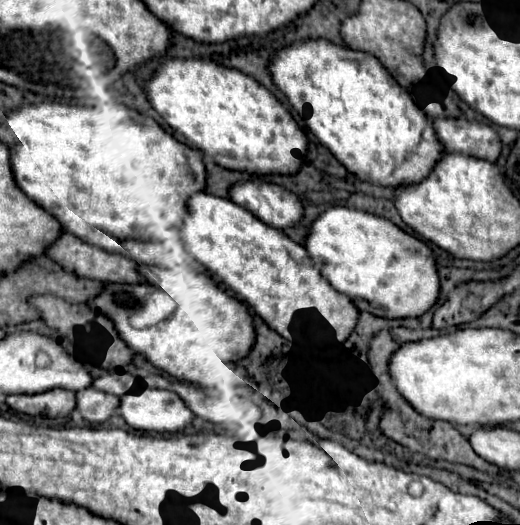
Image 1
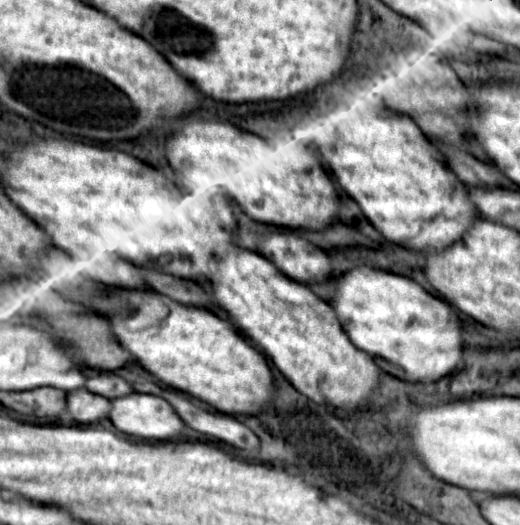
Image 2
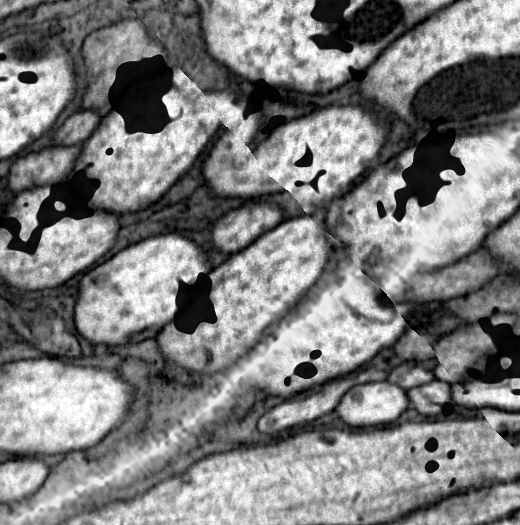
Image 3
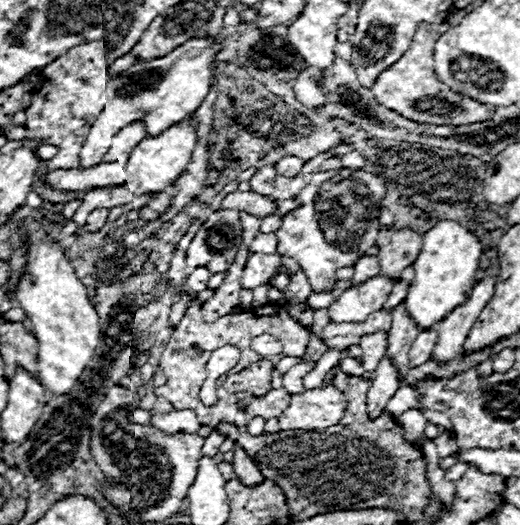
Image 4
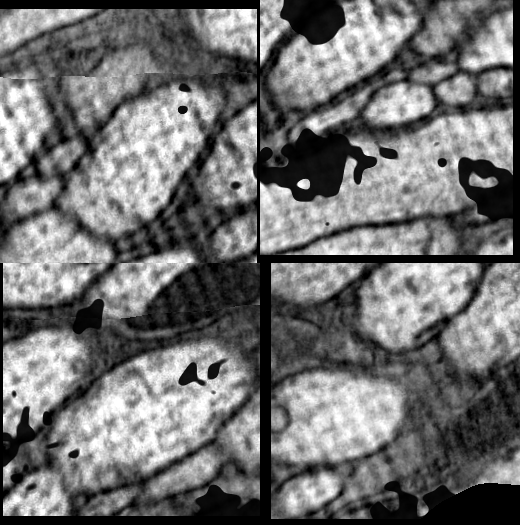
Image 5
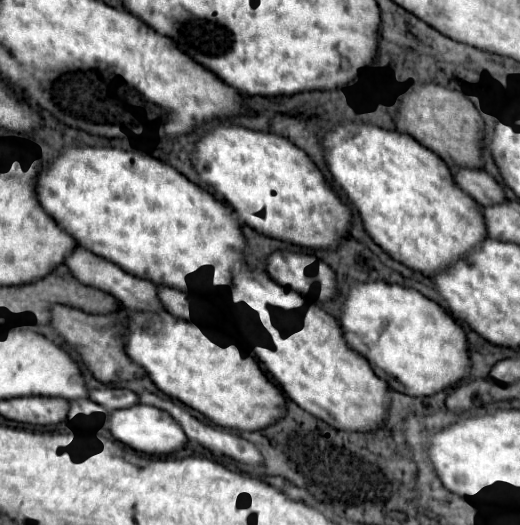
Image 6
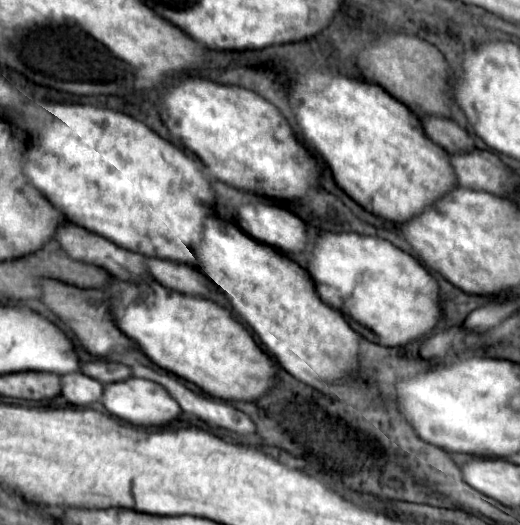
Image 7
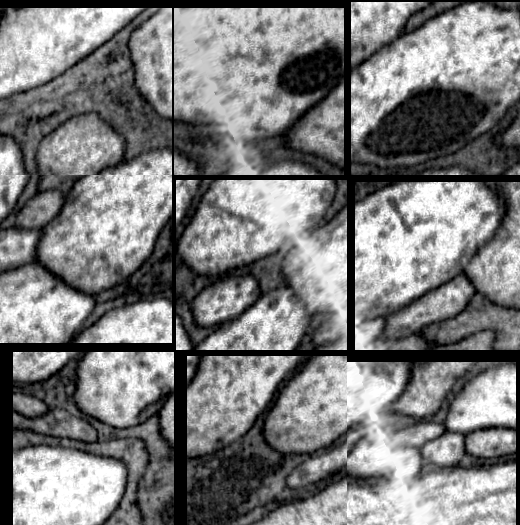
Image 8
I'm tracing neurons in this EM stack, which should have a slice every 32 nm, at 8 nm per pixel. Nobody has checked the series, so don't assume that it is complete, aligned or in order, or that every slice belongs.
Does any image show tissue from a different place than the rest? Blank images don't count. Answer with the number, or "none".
4

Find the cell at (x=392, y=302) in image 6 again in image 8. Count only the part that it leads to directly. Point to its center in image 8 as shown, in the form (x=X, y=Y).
(x=123, y=380)

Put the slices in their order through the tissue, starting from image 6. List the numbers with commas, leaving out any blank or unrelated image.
6, 7, 8, 5, 2, 1, 3

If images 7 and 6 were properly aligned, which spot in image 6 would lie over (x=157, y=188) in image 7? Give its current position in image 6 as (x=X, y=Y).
(x=185, y=232)

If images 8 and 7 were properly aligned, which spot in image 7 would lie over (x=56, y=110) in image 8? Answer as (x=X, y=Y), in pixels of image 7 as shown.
(x=419, y=19)

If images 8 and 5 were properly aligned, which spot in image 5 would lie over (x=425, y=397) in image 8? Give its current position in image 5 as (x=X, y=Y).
(x=434, y=37)

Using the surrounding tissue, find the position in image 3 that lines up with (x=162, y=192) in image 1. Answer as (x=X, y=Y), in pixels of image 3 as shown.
(x=364, y=240)

